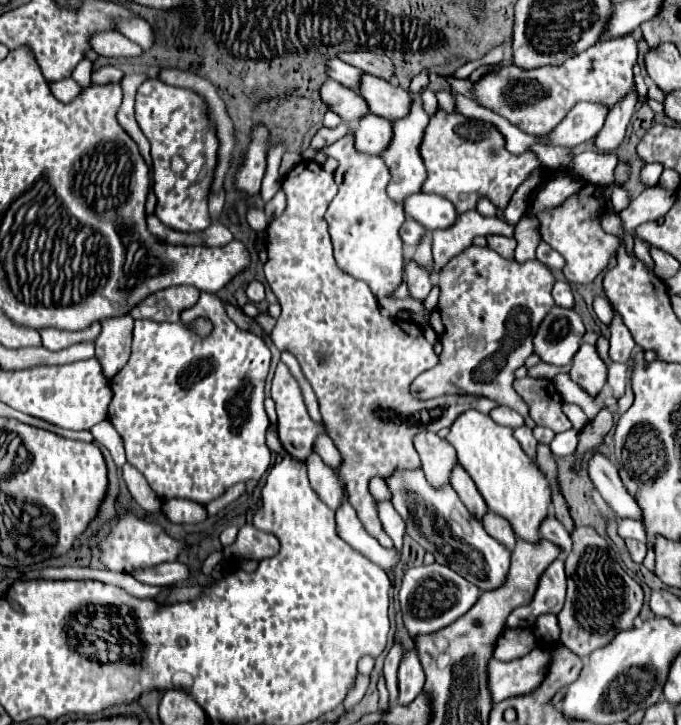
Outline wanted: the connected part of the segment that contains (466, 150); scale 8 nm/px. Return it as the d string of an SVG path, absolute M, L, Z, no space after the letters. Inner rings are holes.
M437 110L437 114L429 120L429 126L427 126L423 142L421 142L421 158L423 158L425 166L427 166L427 180L425 180L423 190L427 194L437 194L437 196L447 198L449 202L453 202L453 206L457 208L459 214L477 208L477 202L481 198L487 198L499 210L505 210L511 196L529 178L529 174L533 174L533 170L543 168L543 164L541 164L541 160L537 158L535 152L525 152L525 154L519 154L519 156L511 154L505 148L503 134L491 122L459 116L457 112L447 114L443 110Z

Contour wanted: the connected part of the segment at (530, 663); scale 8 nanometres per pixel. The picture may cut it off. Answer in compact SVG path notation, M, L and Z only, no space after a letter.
M535 648L527 656L511 662L491 658L487 668L487 684L493 704L511 696L533 692L543 682L547 666L549 654L543 648Z

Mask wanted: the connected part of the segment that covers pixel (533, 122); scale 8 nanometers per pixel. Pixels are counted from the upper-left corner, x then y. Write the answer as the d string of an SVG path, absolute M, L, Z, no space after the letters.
M631 32L629 36L597 42L585 52L565 60L561 66L541 66L531 70L517 68L515 64L505 66L501 72L481 76L471 92L481 106L507 118L519 130L541 136L551 132L577 100L603 102L609 108L621 100L633 86L633 66L637 64L639 52L637 42L639 40Z

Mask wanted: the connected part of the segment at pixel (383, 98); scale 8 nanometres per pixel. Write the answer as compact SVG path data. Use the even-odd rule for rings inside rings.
M363 76L359 86L361 96L367 100L371 114L387 118L387 120L401 120L409 114L411 108L411 96L403 88L399 88L393 82L375 78L375 76Z

